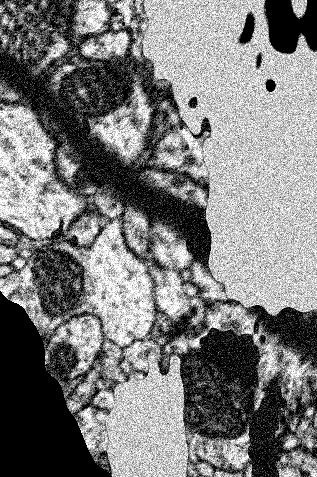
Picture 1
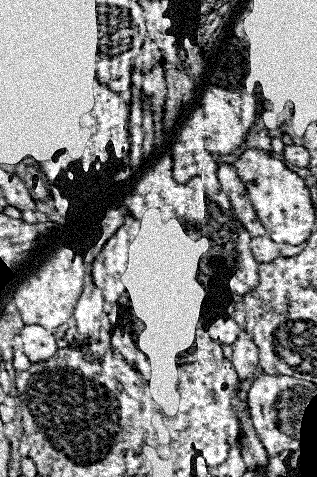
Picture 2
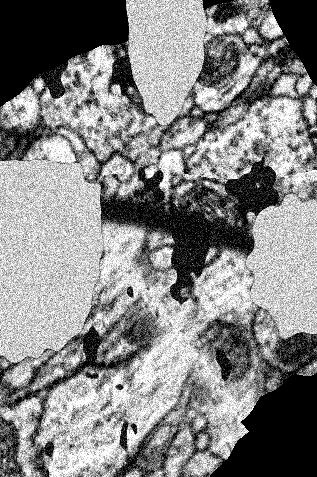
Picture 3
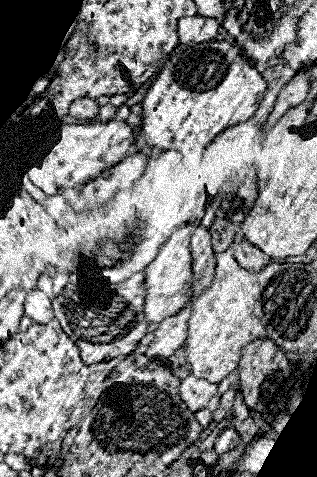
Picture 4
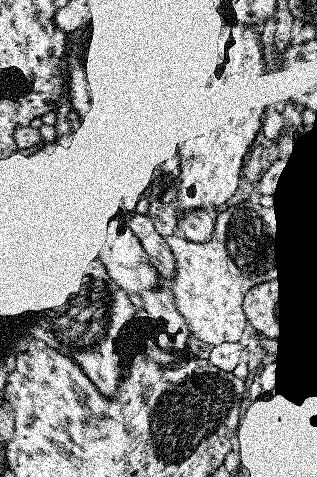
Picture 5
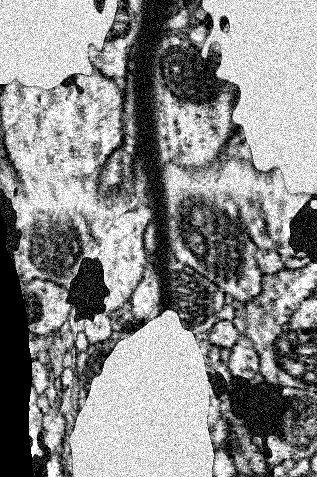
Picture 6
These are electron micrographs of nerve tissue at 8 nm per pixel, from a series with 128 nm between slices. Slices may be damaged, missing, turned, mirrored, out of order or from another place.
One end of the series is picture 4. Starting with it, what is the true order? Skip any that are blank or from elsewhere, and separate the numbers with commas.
4, 3, 5, 1, 6, 2

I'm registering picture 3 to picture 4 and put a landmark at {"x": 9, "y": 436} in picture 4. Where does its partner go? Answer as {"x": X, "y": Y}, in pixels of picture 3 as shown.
{"x": 293, "y": 132}

